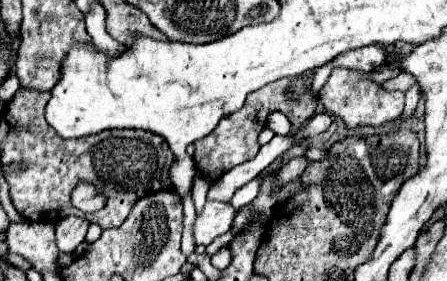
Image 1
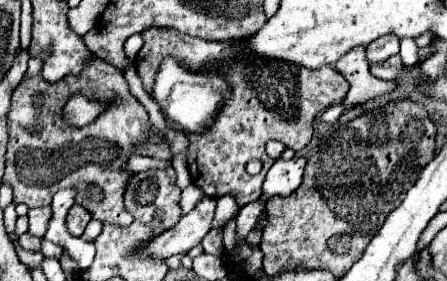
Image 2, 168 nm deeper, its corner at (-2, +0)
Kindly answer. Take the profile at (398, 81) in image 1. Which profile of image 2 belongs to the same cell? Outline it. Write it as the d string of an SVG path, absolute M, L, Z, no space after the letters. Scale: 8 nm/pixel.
M352 48L348 54L338 60L334 66L350 84L350 92L346 96L348 106L356 106L366 102L368 98L376 98L380 94L392 92L396 88L394 82L384 82L374 78L368 72L368 62L366 62L366 48Z

